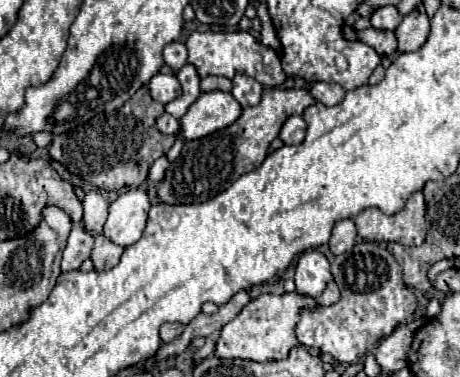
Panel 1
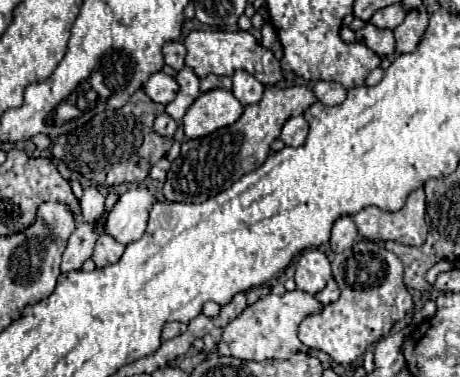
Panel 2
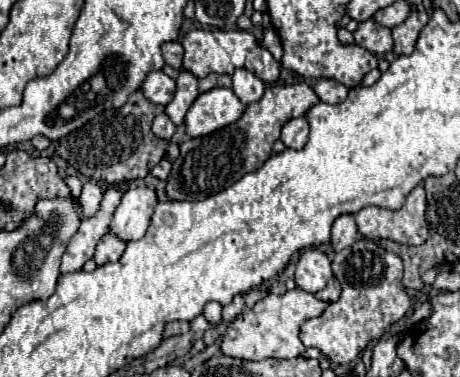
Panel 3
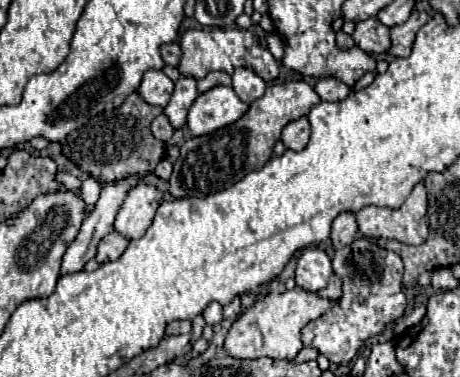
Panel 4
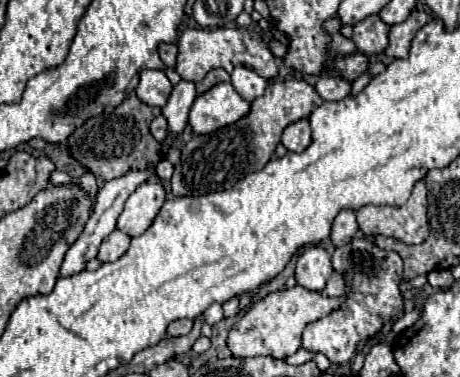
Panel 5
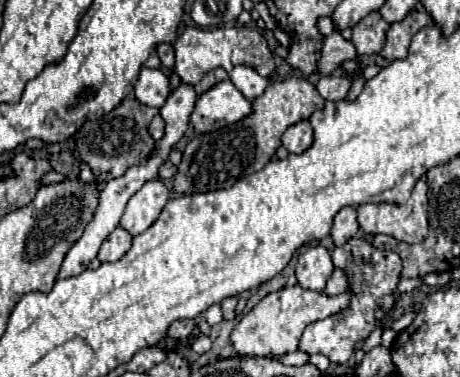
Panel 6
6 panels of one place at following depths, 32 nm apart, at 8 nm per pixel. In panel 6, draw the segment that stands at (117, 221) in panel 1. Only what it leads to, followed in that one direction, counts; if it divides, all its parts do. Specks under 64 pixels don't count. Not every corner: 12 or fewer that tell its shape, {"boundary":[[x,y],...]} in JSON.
{"boundary":[[160,180],[146,182],[126,204],[120,228],[142,234],[168,202]]}

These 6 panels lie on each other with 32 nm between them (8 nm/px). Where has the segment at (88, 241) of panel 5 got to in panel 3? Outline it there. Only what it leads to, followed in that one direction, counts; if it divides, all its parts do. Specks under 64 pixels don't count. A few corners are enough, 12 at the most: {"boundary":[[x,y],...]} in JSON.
{"boundary":[[108,188],[98,214],[80,222],[62,274],[80,270],[108,232],[122,192]]}

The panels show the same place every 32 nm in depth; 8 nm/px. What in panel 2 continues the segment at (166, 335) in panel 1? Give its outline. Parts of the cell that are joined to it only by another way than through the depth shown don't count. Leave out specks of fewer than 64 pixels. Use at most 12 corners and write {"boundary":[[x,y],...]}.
{"boundary":[[168,322],[162,328],[162,340],[172,340],[186,332],[186,324]]}

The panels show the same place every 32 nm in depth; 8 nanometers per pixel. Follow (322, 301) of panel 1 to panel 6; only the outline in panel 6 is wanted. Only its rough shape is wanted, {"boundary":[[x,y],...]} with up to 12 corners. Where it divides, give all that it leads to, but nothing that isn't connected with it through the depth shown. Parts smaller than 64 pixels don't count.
{"boundary":[[334,270],[324,294],[336,296],[346,292],[348,278],[344,270]]}

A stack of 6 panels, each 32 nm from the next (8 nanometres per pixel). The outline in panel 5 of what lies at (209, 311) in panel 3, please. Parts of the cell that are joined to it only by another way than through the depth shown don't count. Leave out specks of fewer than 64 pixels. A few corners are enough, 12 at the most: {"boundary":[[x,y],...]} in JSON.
{"boundary":[[210,304],[208,310],[202,314],[204,320],[214,326],[220,322],[222,306]]}

